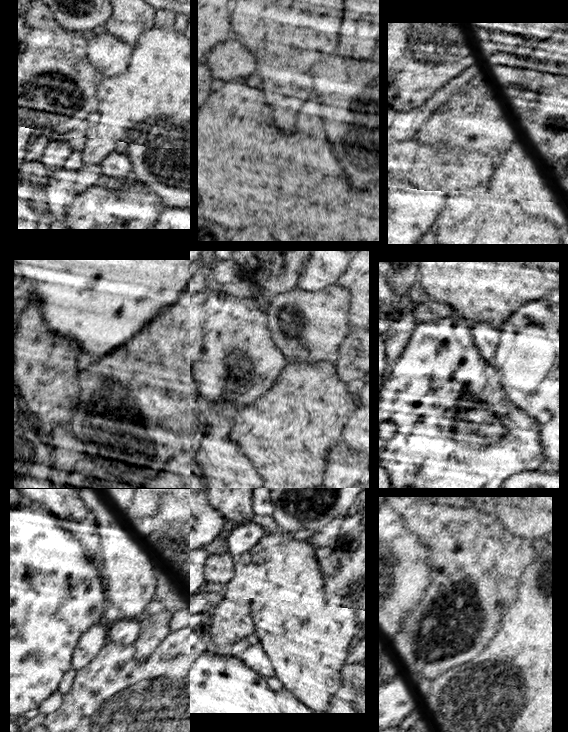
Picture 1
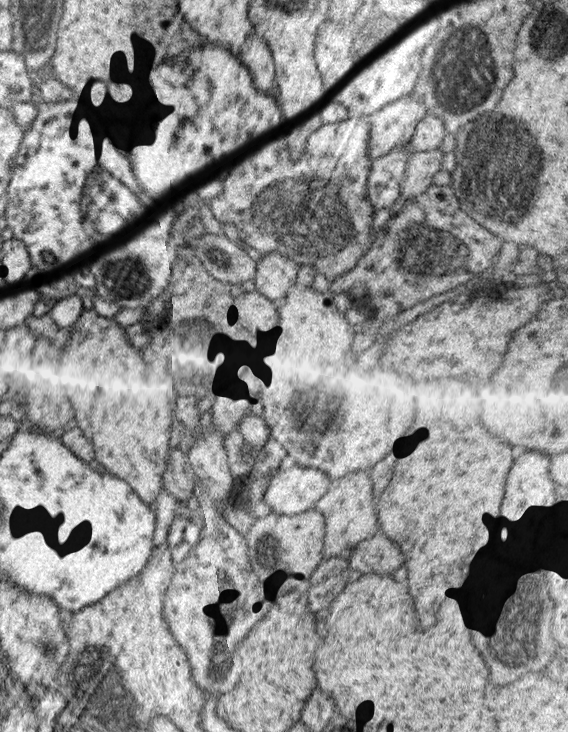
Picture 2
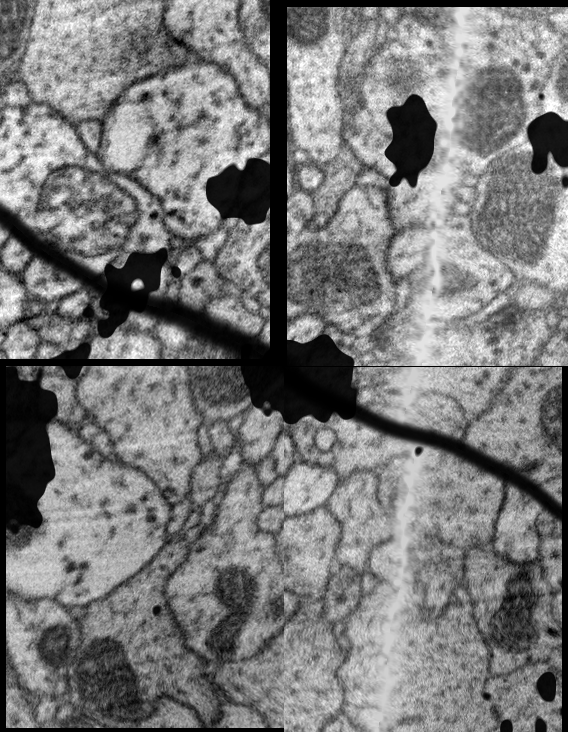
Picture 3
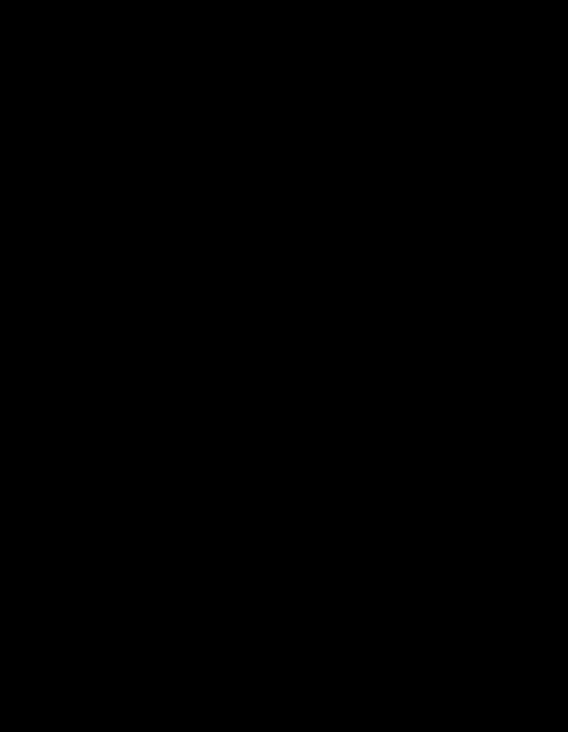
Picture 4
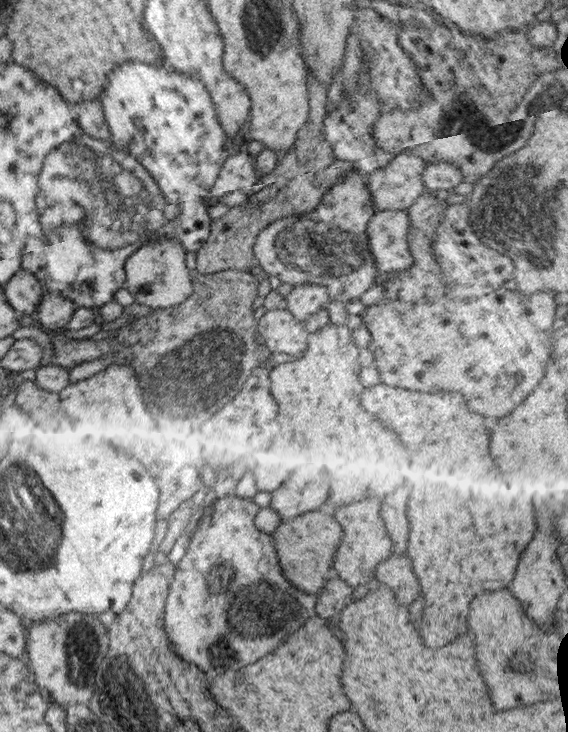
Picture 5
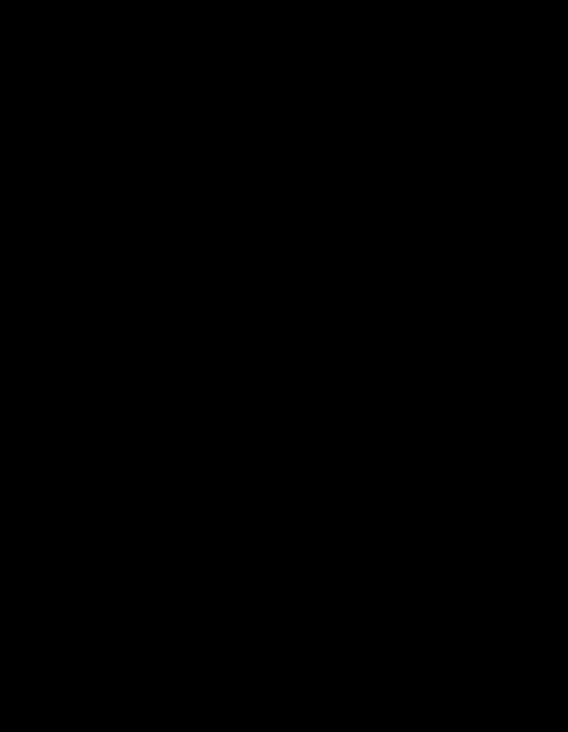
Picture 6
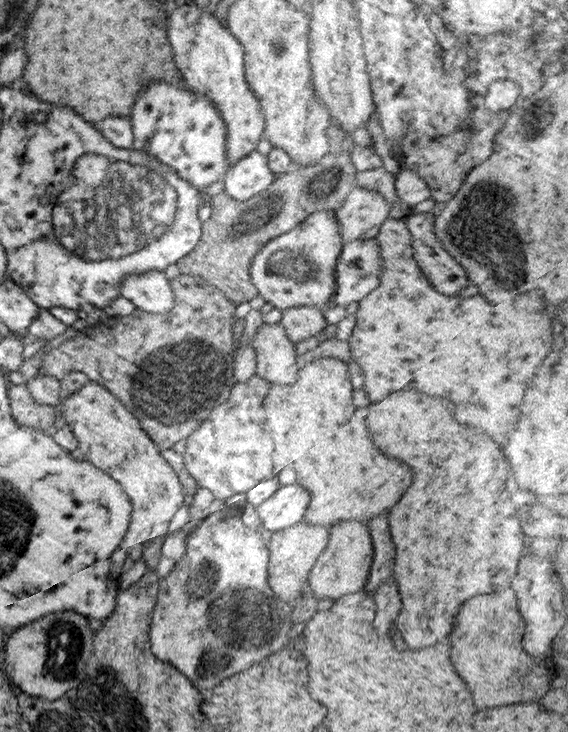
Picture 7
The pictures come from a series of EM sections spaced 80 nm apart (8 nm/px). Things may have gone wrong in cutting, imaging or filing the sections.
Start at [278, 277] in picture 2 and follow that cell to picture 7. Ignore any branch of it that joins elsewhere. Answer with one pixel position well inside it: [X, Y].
[299, 323]

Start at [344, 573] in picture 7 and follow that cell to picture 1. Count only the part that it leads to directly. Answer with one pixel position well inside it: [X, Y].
[208, 12]

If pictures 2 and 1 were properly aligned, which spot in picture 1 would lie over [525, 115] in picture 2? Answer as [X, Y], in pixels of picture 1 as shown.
[509, 662]

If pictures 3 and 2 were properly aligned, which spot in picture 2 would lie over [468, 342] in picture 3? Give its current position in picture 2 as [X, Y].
[456, 314]

